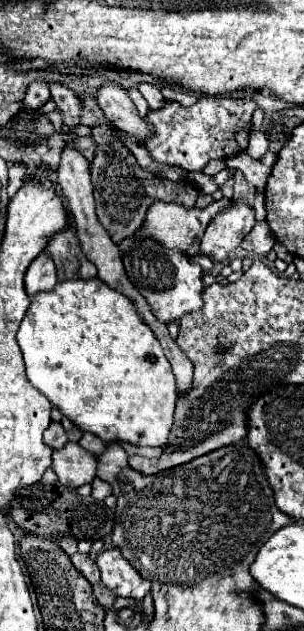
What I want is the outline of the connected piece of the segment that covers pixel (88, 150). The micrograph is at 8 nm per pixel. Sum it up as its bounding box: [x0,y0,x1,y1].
[77,137,95,161]

